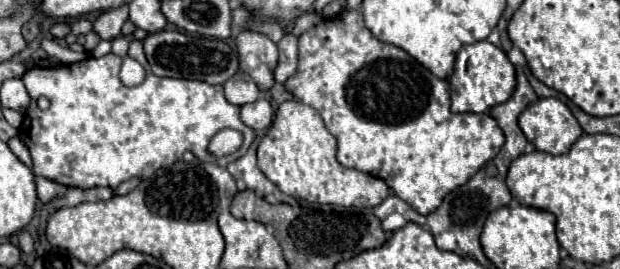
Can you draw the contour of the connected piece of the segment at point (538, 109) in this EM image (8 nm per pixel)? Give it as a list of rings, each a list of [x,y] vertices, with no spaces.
[[[555,97],[537,99],[529,105],[519,117],[519,127],[539,151],[553,155],[567,153],[583,135],[583,129],[569,107]]]

